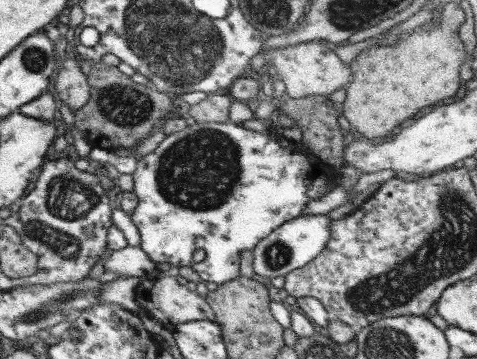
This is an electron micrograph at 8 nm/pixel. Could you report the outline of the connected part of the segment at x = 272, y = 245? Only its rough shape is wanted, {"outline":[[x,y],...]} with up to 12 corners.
{"outline":[[301,215],[251,251],[269,281],[314,260],[331,236],[325,215]]}

